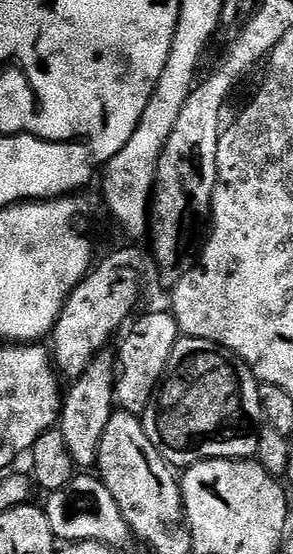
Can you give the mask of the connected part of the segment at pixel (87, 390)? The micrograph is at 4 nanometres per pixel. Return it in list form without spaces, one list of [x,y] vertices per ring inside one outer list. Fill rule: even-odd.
[[[104,350],[96,356],[95,361],[87,367],[85,370],[85,374],[81,374],[77,379],[73,381],[70,385],[71,389],[66,389],[65,395],[63,397],[63,406],[59,410],[59,422],[57,425],[57,431],[61,434],[61,438],[65,440],[65,446],[69,446],[69,454],[73,458],[73,462],[75,463],[76,469],[79,470],[91,470],[96,467],[98,458],[99,458],[99,447],[101,446],[101,434],[105,434],[105,426],[109,426],[109,418],[112,414],[117,411],[117,405],[115,402],[115,378],[117,375],[117,356],[114,351]]]

